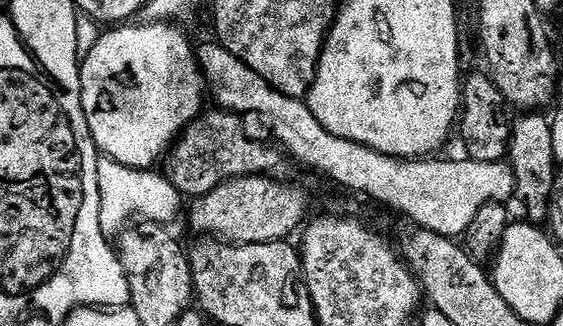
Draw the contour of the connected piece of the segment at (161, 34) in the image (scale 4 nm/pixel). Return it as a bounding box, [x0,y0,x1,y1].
[81,23,207,169]

